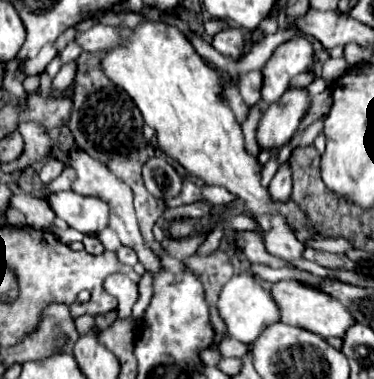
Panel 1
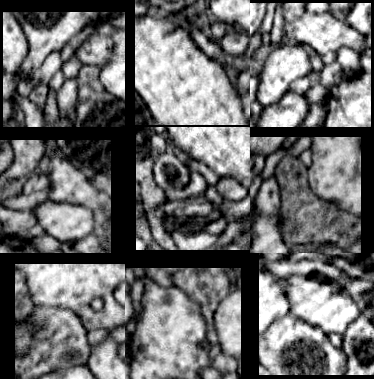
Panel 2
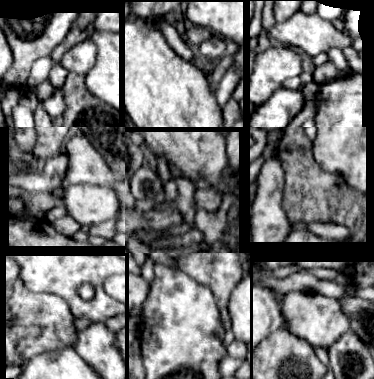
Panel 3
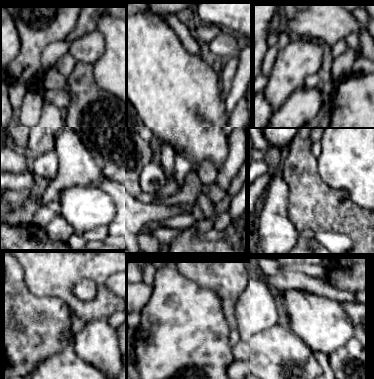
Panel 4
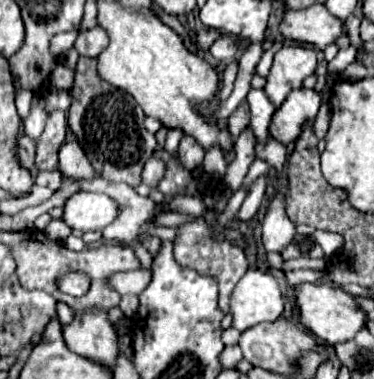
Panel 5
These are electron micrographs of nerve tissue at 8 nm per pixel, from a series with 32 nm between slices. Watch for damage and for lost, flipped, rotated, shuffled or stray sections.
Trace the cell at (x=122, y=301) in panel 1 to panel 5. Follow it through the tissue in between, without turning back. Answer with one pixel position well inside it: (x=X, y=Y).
(x=128, y=283)

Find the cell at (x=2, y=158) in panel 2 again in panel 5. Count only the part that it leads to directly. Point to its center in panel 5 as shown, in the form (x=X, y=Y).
(x=28, y=152)

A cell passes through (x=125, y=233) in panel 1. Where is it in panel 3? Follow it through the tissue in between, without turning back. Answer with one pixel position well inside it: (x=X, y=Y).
(x=87, y=167)

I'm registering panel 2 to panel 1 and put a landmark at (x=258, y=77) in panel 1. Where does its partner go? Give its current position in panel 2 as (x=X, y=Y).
(x=253, y=81)

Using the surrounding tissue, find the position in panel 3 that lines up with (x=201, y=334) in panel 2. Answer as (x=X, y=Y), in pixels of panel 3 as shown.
(x=213, y=323)

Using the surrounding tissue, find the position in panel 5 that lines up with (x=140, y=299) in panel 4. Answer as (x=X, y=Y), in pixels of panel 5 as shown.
(x=137, y=288)

